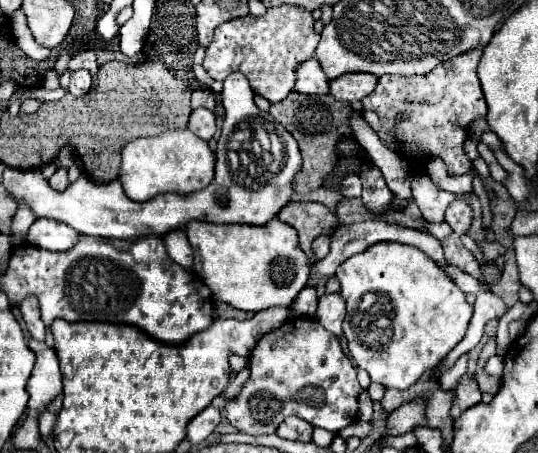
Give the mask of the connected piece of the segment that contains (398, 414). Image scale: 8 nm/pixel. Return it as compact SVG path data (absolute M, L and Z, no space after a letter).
M411 402L411 404L405 404L397 410L393 410L387 416L385 434L387 436L399 436L399 434L405 434L405 432L413 430L415 426L425 426L421 410L423 410L421 402Z

